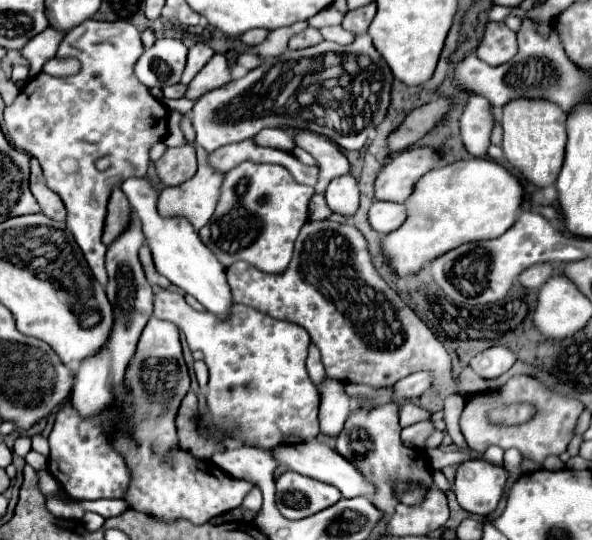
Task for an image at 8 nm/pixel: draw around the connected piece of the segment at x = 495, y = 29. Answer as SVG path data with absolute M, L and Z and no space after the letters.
M490 21L476 47L476 56L491 66L498 66L510 61L516 51L516 33L510 31L504 23Z

